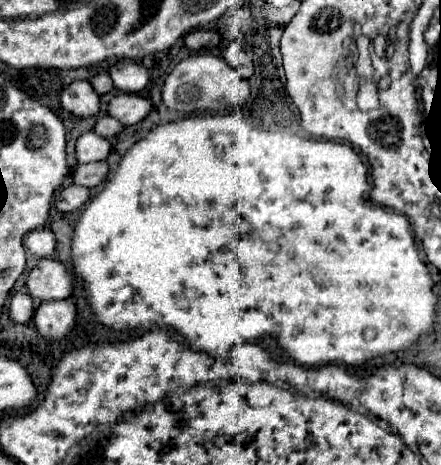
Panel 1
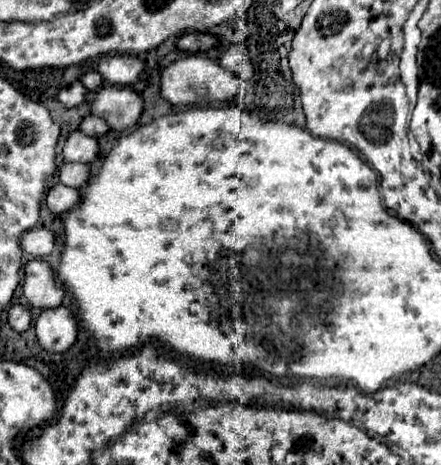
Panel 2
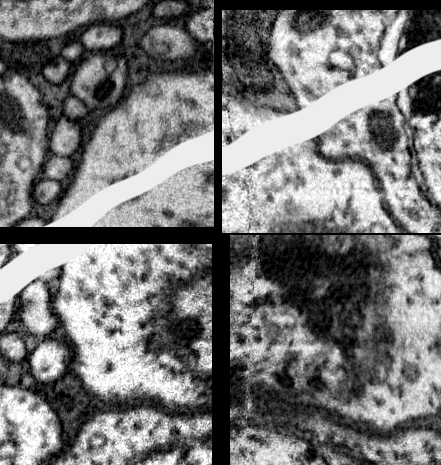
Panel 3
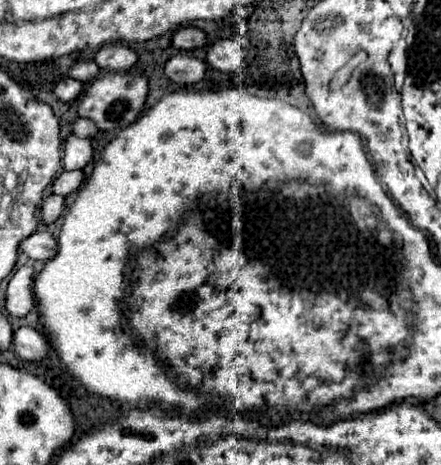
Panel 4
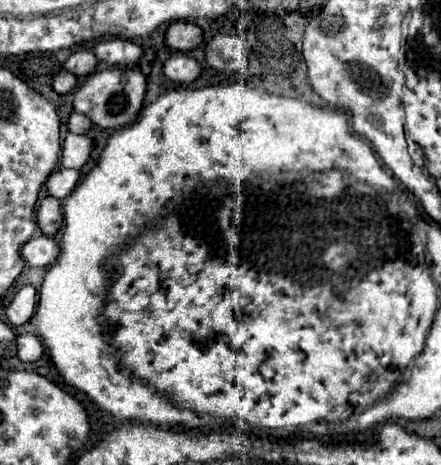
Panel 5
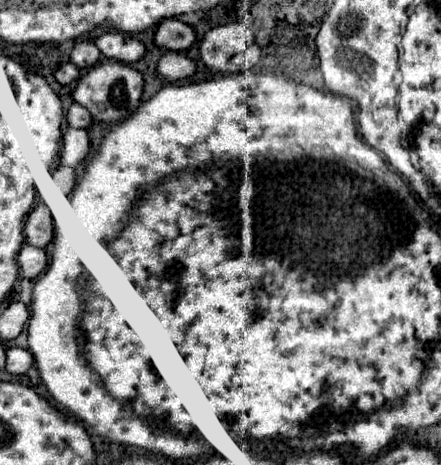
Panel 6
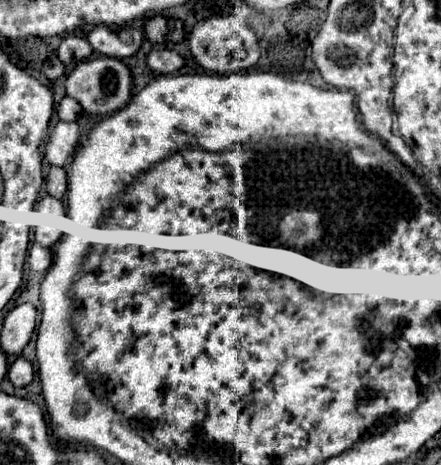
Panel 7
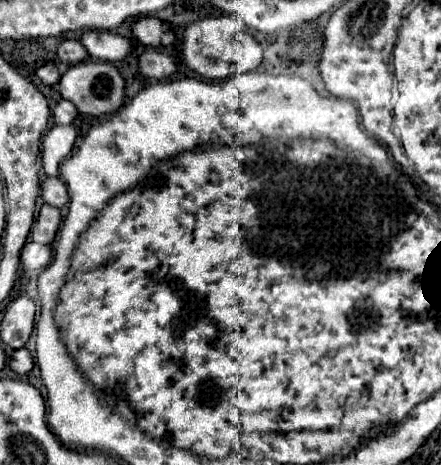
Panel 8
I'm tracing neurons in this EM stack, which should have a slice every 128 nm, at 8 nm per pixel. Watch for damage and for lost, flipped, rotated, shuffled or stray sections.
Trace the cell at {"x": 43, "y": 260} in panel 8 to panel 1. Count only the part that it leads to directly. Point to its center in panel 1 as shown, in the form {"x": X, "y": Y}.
{"x": 42, "y": 243}

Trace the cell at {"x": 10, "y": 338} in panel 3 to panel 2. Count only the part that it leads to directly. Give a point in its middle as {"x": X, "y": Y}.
{"x": 19, "y": 318}

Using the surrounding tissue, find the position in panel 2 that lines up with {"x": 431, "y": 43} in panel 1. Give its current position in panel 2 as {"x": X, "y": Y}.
{"x": 434, "y": 34}

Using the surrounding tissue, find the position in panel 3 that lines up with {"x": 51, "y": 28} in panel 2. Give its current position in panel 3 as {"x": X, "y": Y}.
{"x": 39, "y": 3}

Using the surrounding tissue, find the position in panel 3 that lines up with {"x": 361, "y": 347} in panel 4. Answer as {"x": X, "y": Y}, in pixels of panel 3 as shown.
{"x": 371, "y": 366}

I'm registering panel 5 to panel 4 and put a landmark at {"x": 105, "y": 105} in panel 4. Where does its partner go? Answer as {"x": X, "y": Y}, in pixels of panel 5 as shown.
{"x": 106, "y": 104}

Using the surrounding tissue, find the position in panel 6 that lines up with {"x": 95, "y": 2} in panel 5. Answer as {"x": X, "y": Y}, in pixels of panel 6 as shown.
{"x": 100, "y": 0}

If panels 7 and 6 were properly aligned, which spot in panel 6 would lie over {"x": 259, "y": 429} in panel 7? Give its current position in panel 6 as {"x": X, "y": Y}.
{"x": 263, "y": 412}

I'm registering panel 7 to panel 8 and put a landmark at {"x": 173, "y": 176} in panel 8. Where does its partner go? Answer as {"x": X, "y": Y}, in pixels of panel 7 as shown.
{"x": 174, "y": 164}

